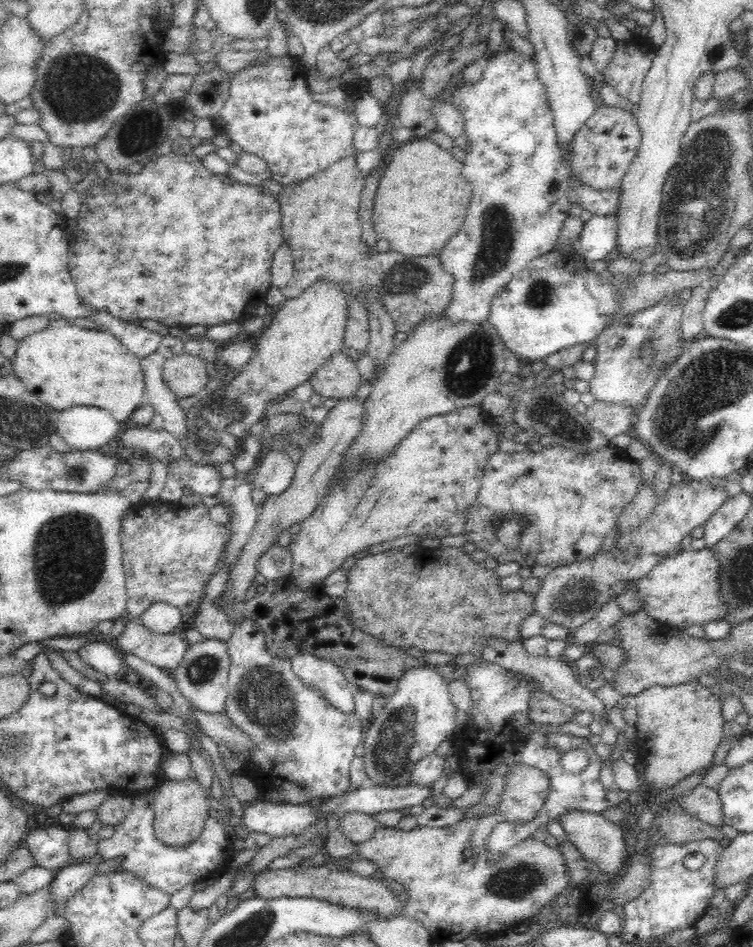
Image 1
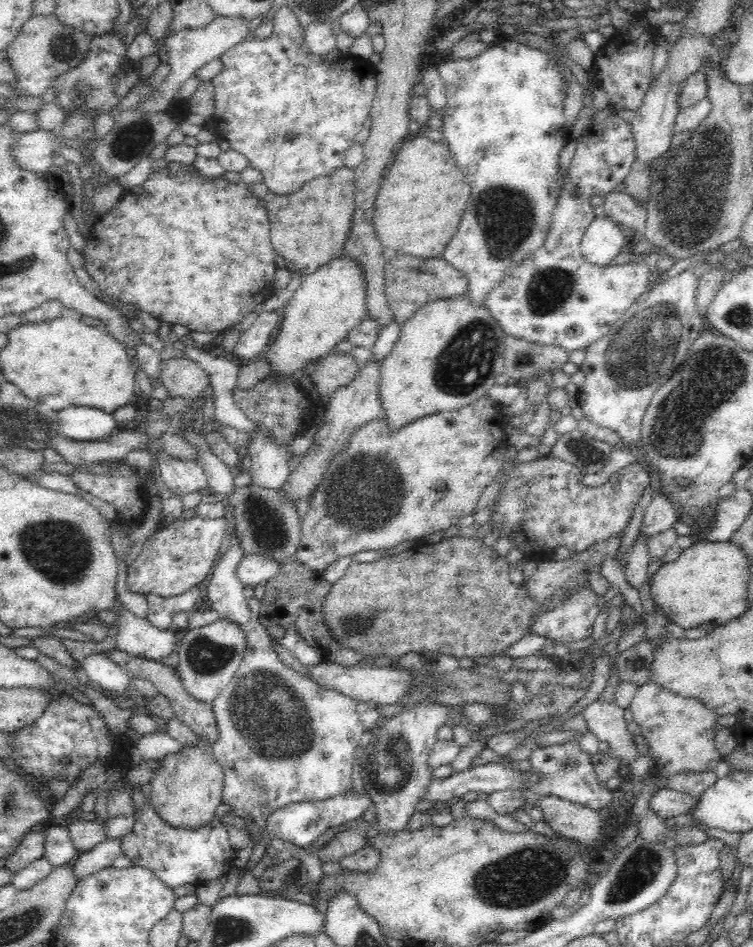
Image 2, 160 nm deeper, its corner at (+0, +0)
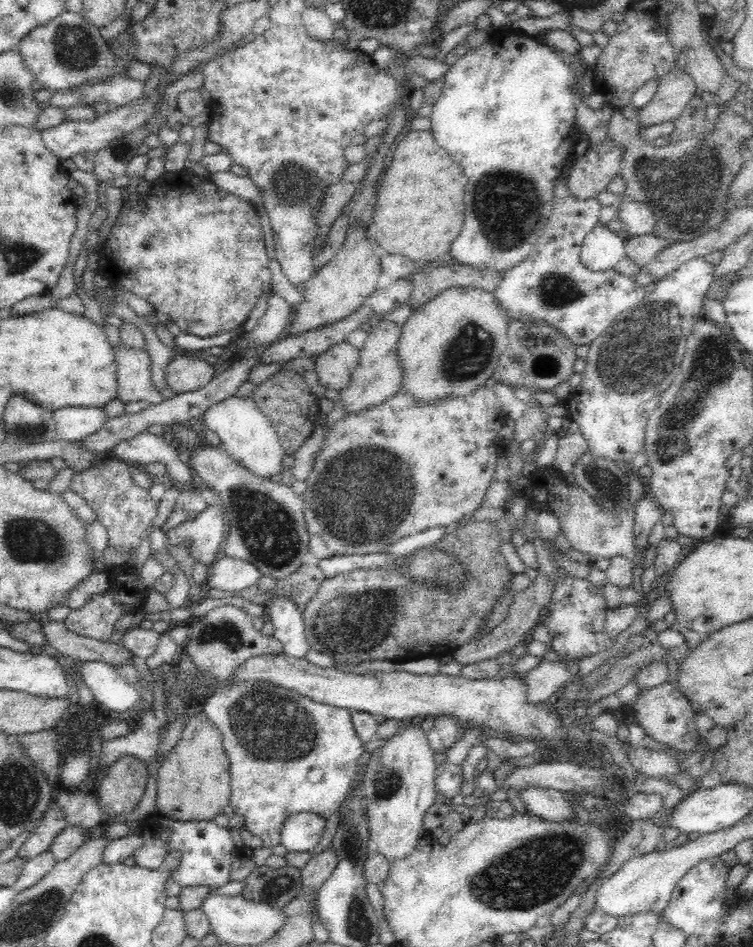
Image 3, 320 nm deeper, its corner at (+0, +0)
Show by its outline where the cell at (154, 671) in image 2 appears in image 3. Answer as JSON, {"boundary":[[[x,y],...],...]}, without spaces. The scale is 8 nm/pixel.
{"boundary":[[[44,617],[40,618],[40,627],[42,633],[46,637],[46,642],[52,648],[56,648],[59,654],[70,656],[73,660],[83,662],[86,661],[102,661],[108,664],[131,664],[133,654],[120,642],[108,643],[108,641],[96,640],[85,636],[80,636],[76,632],[72,632],[66,628],[64,621],[46,620]]]}

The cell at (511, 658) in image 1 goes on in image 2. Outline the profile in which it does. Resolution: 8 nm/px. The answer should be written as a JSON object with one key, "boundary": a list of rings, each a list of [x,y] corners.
{"boundary":[[[594,702],[581,712],[587,730],[596,734],[599,741],[608,742],[609,754],[620,760],[634,762],[640,755],[636,739],[626,729],[624,709],[616,703]]]}

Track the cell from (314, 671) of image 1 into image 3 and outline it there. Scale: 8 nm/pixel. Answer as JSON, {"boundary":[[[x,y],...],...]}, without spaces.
{"boundary":[[[272,596],[266,604],[274,628],[272,636],[283,644],[283,652],[294,658],[303,658],[308,652],[304,634],[303,611],[289,596]]]}

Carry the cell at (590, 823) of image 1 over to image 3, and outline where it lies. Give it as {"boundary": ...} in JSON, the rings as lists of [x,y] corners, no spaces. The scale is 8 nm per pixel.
{"boundary":[[[528,784],[528,786],[520,788],[518,792],[526,812],[534,817],[551,820],[552,822],[577,820],[562,791]]]}

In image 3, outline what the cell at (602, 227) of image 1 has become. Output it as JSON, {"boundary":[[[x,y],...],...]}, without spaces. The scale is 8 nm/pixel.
{"boundary":[[[599,223],[586,235],[580,248],[580,263],[589,271],[613,269],[625,257],[626,235],[616,234]]]}

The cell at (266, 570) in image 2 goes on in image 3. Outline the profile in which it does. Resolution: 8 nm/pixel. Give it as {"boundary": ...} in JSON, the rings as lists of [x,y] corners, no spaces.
{"boundary":[[[226,555],[209,566],[204,587],[236,592],[256,584],[261,575],[254,564]]]}

